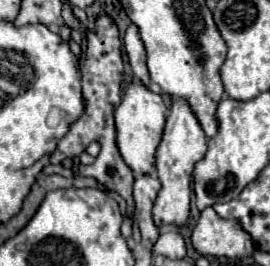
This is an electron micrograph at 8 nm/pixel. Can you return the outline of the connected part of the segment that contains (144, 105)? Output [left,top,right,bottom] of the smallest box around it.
[115,81,167,175]

